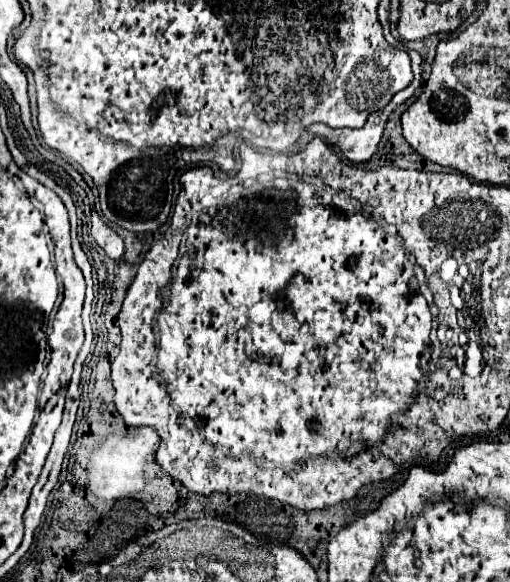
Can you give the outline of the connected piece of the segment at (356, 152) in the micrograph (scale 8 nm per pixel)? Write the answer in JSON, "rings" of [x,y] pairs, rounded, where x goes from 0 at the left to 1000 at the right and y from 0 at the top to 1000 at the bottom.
{"rings":[[[806,143],[798,153],[782,156],[751,191],[724,198],[720,211],[708,222],[680,222],[680,218],[676,222],[649,222],[633,211],[618,211],[602,225],[610,225],[622,235],[633,235],[641,246],[665,253],[673,259],[673,266],[680,273],[688,273],[692,280],[720,280],[739,263],[759,201],[775,191],[775,184],[782,184],[786,177],[806,170],[818,149],[822,146]]]}

